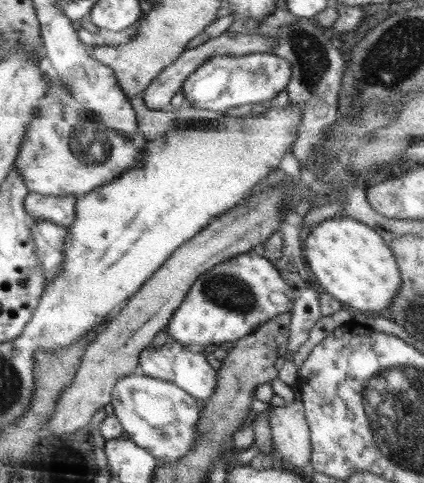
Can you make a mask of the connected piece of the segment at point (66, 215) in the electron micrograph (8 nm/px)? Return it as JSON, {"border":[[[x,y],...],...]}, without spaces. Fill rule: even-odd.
{"border":[[[29,192],[28,197],[24,199],[24,210],[32,220],[46,219],[67,228],[75,219],[76,198]]]}

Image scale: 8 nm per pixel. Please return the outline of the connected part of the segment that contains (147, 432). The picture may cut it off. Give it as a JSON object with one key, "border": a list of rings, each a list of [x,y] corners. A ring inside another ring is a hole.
{"border":[[[137,371],[119,380],[111,404],[122,428],[129,433],[129,439],[150,452],[158,462],[177,465],[196,448],[203,403],[176,384]]]}

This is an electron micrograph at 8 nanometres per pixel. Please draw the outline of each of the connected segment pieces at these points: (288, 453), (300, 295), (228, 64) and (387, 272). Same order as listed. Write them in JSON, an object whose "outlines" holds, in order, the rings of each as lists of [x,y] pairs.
{"outlines":[[[[302,401],[273,407],[269,414],[272,448],[295,466],[305,465],[311,457],[311,438]]],[[[306,286],[297,289],[296,302],[291,310],[290,334],[287,346],[287,358],[298,351],[298,348],[308,340],[310,329],[322,318],[319,294]]],[[[255,52],[245,55],[215,54],[210,55],[202,64],[199,64],[182,83],[181,91],[184,94],[185,105],[204,110],[216,110],[226,114],[230,108],[242,106],[242,104],[257,104],[270,102],[282,91],[291,80],[291,64],[285,58],[276,56],[272,52]]],[[[332,217],[318,223],[302,241],[303,256],[314,279],[351,311],[385,316],[392,308],[402,279],[388,242],[367,224],[350,217]]]]}

